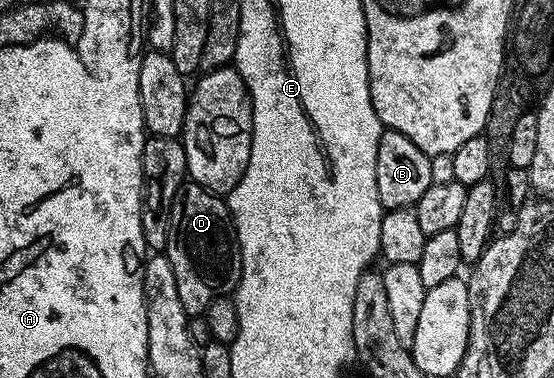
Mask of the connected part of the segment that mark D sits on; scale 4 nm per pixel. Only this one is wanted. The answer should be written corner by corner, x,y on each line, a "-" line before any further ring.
189,180
175,192
175,200
169,213
169,244
167,247
171,272
175,272
175,285
179,288
179,300
190,316
204,315
211,300
232,295
241,279
241,249
237,246
237,231
229,215
229,203
222,195
213,194
198,182

